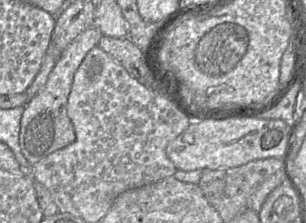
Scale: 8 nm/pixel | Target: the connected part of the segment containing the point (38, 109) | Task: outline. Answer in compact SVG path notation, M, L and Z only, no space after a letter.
M96 25L79 34L61 54L45 86L25 106L22 106L24 111L20 121L20 148L30 166L75 141L74 128L67 115L68 97L77 69L87 53L98 45L102 36Z

